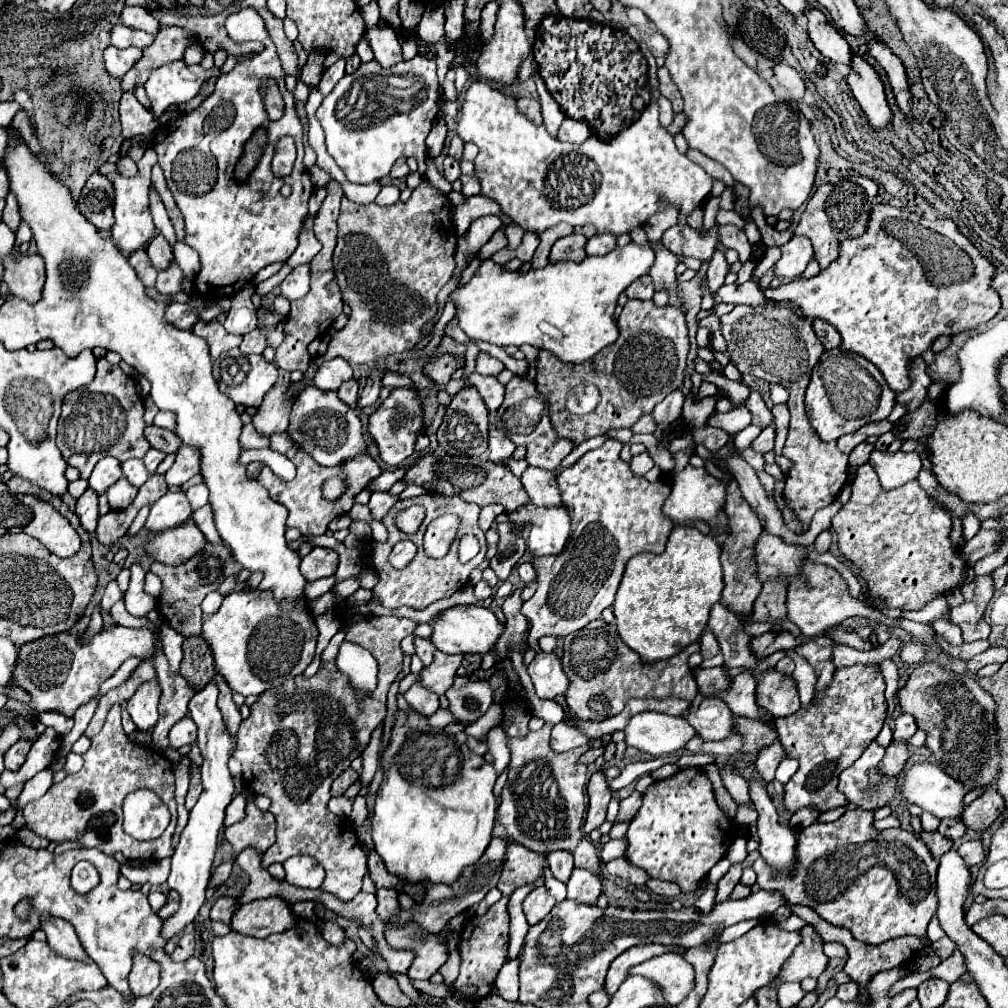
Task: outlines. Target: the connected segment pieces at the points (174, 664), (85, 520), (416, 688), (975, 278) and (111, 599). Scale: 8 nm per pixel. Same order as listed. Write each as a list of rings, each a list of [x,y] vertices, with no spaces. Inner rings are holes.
[[[161,623],[161,639],[163,639],[165,655],[169,659],[169,671],[171,673],[177,673],[179,671],[179,663],[183,659],[183,651],[181,651],[183,637],[177,631],[173,631],[169,625],[163,625]]]
[[[85,489],[85,493],[77,499],[75,505],[75,513],[81,519],[81,525],[85,531],[93,533],[97,529],[97,521],[99,521],[99,513],[97,513],[97,493],[93,489]]]
[[[415,683],[407,693],[405,693],[405,699],[407,703],[411,705],[413,711],[421,713],[423,717],[431,717],[437,709],[439,709],[439,699],[433,691],[425,689],[423,685]]]
[[[875,205],[867,233],[863,237],[843,241],[839,257],[825,271],[813,279],[795,279],[785,287],[767,287],[763,289],[763,295],[773,301],[791,301],[803,311],[803,315],[831,323],[841,335],[843,349],[867,357],[885,375],[885,381],[893,391],[905,391],[911,385],[907,373],[911,359],[929,349],[937,337],[975,329],[999,311],[1001,299],[991,287],[993,275],[995,267],[965,235],[961,235],[951,219],[929,221],[915,213]]]
[[[111,581],[111,583],[107,585],[107,589],[105,589],[105,595],[103,595],[101,607],[103,607],[103,609],[111,609],[111,607],[121,599],[121,597],[123,597],[123,593],[119,591],[117,581]]]

